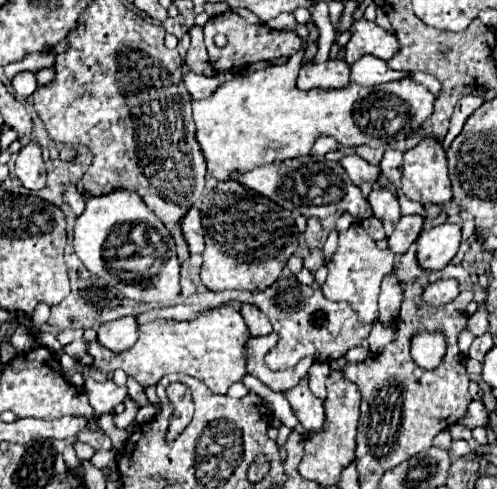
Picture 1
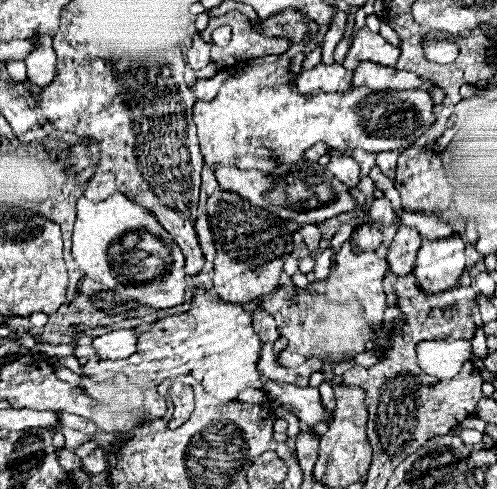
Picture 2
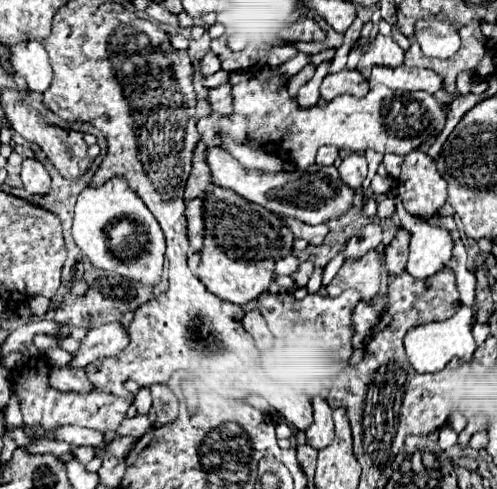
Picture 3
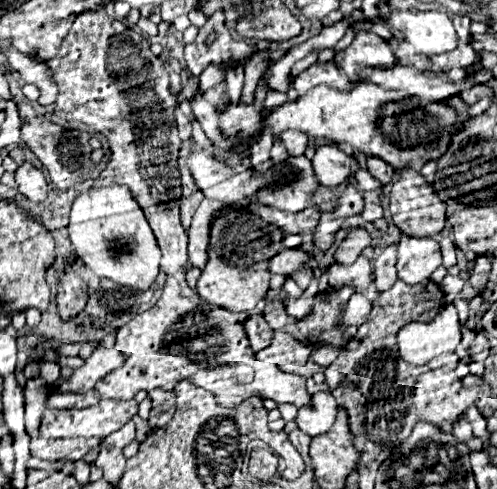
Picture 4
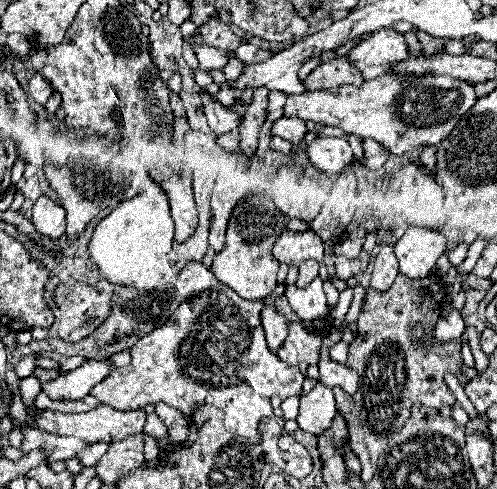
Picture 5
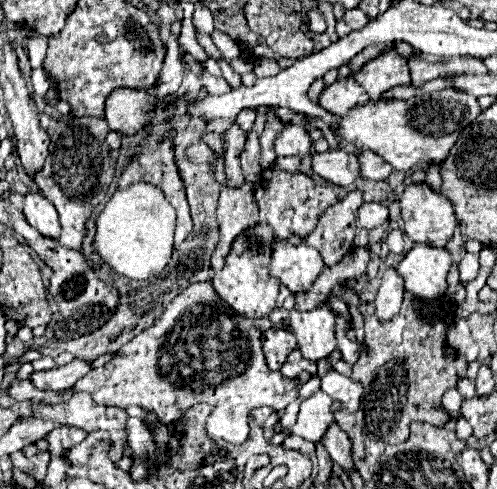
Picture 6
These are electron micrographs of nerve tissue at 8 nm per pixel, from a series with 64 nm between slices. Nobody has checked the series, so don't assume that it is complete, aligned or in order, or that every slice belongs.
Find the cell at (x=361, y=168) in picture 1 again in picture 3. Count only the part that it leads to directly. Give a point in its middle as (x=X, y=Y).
(x=354, y=169)

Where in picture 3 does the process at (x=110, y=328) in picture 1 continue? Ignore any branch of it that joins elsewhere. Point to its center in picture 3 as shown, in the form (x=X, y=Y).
(x=107, y=341)

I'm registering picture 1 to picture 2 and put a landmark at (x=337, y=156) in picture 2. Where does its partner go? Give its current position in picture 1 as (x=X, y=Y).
(x=342, y=152)

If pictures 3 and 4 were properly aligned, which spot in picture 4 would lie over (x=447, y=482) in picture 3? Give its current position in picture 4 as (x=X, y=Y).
(x=464, y=481)

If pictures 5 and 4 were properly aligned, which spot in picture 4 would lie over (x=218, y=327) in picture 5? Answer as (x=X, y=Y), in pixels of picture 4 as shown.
(x=201, y=339)

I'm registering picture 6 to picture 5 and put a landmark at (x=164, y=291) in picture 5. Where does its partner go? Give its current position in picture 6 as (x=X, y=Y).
(x=155, y=284)

